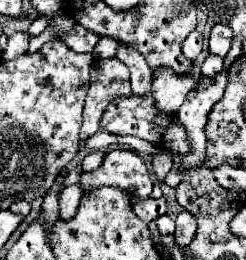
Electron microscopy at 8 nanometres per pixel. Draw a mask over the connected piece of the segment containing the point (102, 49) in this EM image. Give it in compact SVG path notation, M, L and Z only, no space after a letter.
M103 36L103 38L99 38L99 44L95 46L93 56L95 58L113 58L117 54L117 48L119 48L117 40L113 40L109 36Z

